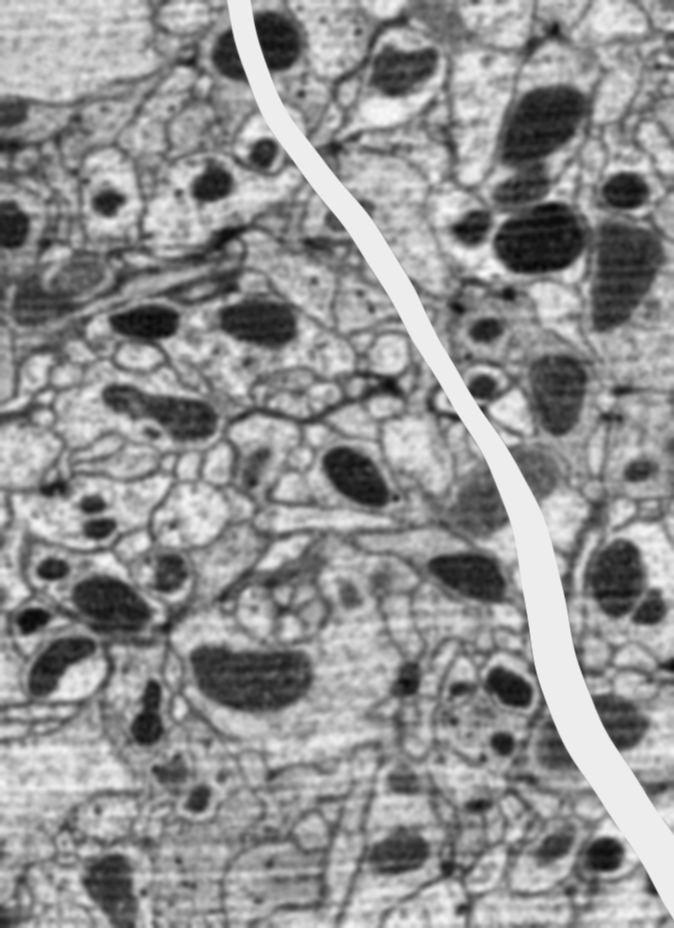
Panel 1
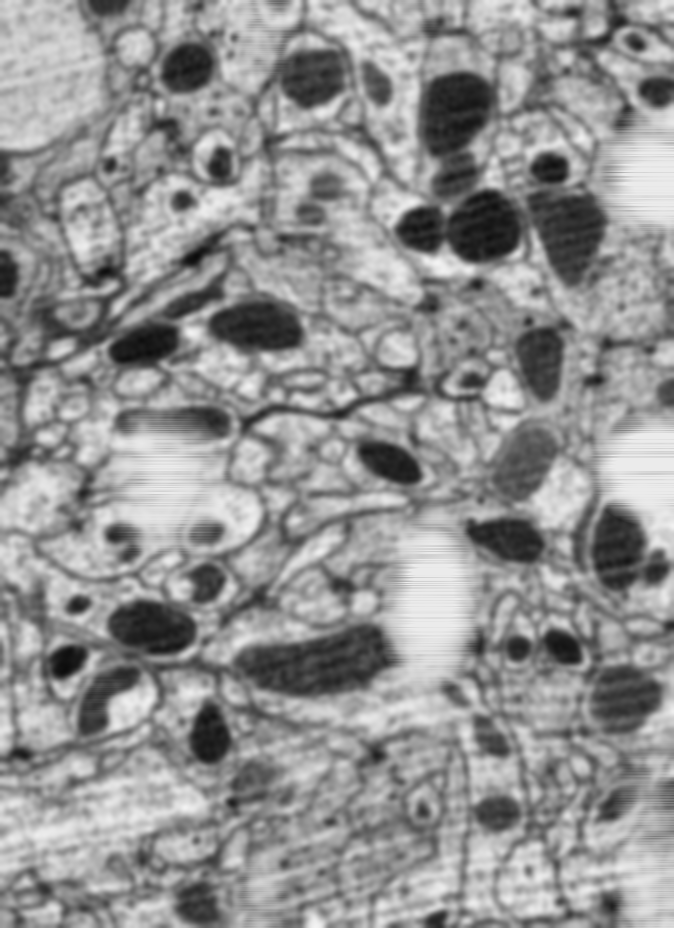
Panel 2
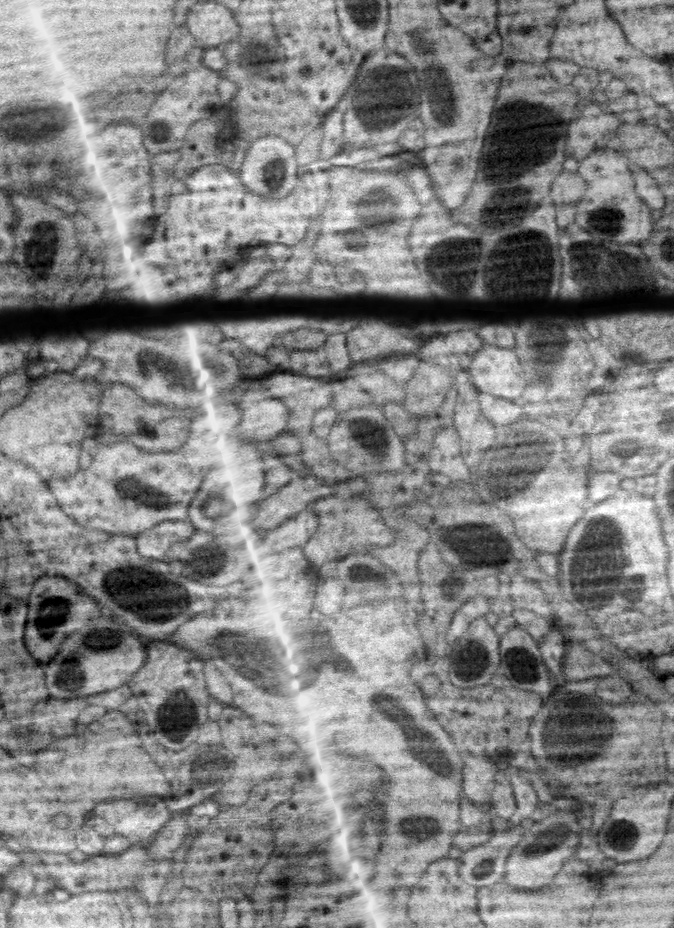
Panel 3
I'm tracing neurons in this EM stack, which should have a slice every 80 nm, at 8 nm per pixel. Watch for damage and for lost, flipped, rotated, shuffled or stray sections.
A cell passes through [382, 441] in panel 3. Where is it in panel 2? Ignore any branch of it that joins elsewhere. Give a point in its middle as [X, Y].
[386, 461]

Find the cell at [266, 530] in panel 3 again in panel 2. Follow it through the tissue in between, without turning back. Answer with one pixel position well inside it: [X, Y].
[315, 511]

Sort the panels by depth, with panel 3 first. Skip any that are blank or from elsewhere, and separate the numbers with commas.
3, 2, 1

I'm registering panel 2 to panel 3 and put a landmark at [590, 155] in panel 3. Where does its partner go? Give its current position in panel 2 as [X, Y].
[524, 114]

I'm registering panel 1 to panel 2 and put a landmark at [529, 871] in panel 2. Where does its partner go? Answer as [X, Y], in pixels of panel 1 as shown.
[432, 913]

